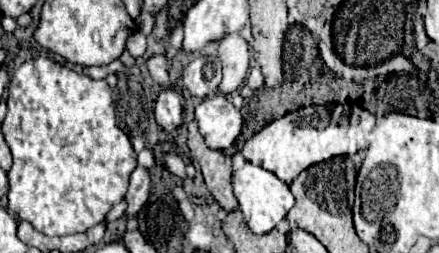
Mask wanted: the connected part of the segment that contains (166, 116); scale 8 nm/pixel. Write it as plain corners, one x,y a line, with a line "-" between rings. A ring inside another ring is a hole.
166,88
158,94
154,118
166,132
174,132
182,124
182,100
182,94
178,94
174,88

